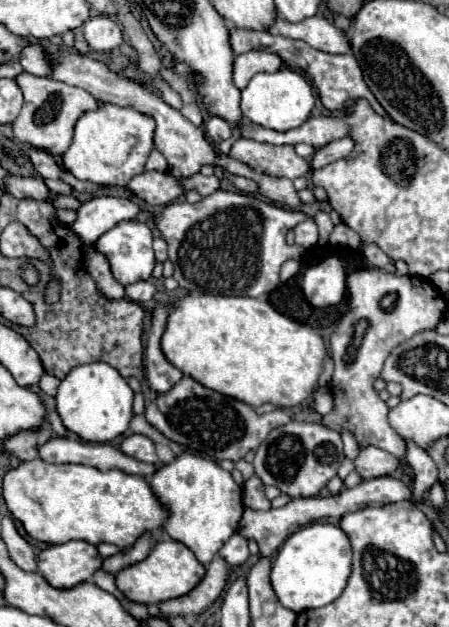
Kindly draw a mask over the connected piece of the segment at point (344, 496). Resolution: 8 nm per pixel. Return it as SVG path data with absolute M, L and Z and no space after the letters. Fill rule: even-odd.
M381 476L381 478L371 478L371 480L363 480L361 484L353 486L353 488L345 488L335 496L311 496L311 498L297 498L291 500L287 506L283 508L271 508L269 512L257 512L257 510L245 510L241 524L239 524L239 534L245 536L247 540L255 540L259 544L259 550L263 556L271 556L295 530L299 530L301 526L307 526L313 520L319 518L341 518L347 512L355 512L367 506L385 506L391 502L401 502L401 500L411 500L411 488L403 482L397 480L393 476Z

